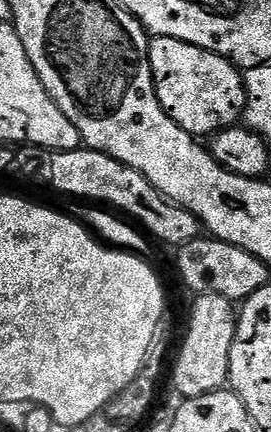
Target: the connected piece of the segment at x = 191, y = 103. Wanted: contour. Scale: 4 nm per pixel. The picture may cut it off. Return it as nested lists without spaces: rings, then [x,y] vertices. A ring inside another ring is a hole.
[[[154,37],[148,42],[149,65],[155,78],[155,92],[163,106],[163,112],[181,129],[196,137],[210,137],[227,127],[236,126],[238,117],[247,110],[247,90],[243,84],[240,68],[228,59],[222,59],[217,53],[177,41],[173,37]]]

